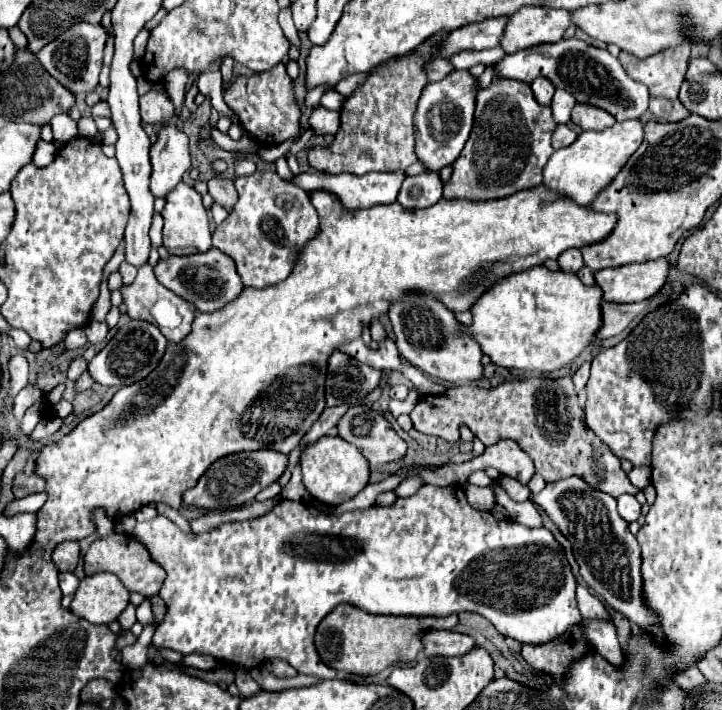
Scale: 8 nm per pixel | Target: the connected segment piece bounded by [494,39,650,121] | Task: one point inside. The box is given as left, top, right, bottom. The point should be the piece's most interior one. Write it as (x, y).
(592, 76)

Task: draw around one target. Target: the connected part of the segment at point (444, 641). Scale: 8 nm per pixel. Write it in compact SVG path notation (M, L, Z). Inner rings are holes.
M432 631L424 635L424 653L426 655L466 655L476 649L476 641L470 635L458 631Z

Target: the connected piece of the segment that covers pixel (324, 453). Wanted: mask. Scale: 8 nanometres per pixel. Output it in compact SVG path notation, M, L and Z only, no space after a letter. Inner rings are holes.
M322 437L314 445L308 445L302 453L302 471L306 491L320 503L334 507L358 495L370 477L370 467L362 453L354 445L348 445L348 441L340 441L340 437Z

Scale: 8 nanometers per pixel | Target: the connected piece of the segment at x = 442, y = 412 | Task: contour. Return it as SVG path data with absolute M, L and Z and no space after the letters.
M570 375L560 379L514 379L492 389L484 389L474 383L458 383L444 395L420 397L410 413L410 419L416 431L442 437L448 443L456 443L460 439L462 425L466 425L486 447L502 439L512 439L532 457L536 473L540 473L546 481L558 481L576 475L590 487L612 497L636 493L634 485L620 469L618 457L586 425L584 409L578 405Z

